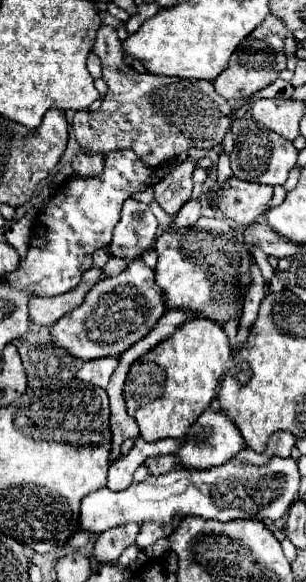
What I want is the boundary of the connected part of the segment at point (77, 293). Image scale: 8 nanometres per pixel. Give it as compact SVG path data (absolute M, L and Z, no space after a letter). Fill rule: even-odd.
M88 269L80 283L62 293L62 295L54 295L54 297L40 297L40 295L32 295L28 301L28 311L30 311L30 321L36 325L54 325L54 321L58 321L60 317L64 317L66 313L70 313L74 307L78 307L82 303L82 297L86 295L86 291L96 285L96 281L102 279L102 271L100 269Z

